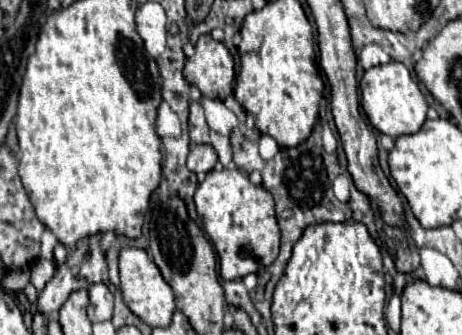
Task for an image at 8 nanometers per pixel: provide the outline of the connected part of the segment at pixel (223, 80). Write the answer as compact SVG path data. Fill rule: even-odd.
M201 36L195 44L195 54L187 60L183 76L197 86L205 98L225 100L233 92L233 58L223 42L211 36Z

